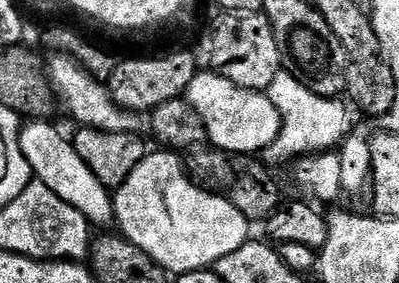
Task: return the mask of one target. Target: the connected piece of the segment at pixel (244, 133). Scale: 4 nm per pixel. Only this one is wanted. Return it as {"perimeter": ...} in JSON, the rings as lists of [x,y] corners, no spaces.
{"perimeter":[[[199,72],[190,81],[184,96],[200,114],[211,147],[219,146],[233,156],[254,156],[259,153],[257,150],[269,151],[270,145],[278,139],[282,117],[265,93],[240,88],[232,84],[232,80],[213,72]]]}

